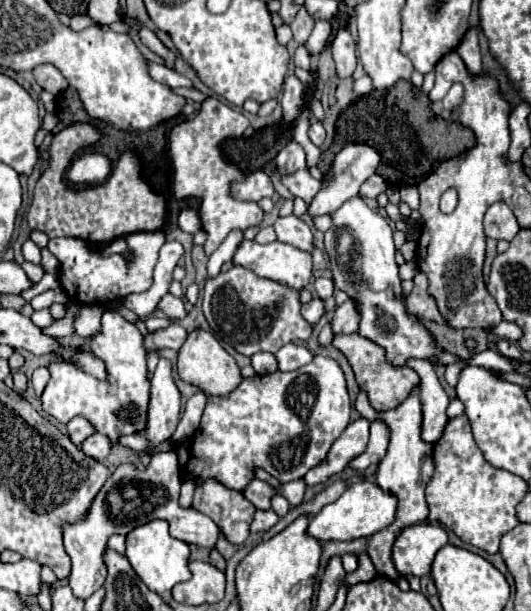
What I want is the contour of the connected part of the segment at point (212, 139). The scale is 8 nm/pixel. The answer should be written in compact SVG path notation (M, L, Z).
M208 98L206 102L202 102L202 108L194 120L174 126L170 134L170 156L174 162L174 196L178 200L182 198L202 200L200 220L202 220L202 228L208 232L208 240L204 244L206 256L210 256L222 244L222 240L228 236L230 230L234 228L246 230L250 226L258 226L264 216L264 212L258 208L256 202L240 202L230 198L228 184L244 178L244 172L228 164L222 158L222 152L218 146L224 138L242 136L242 132L248 126L250 122L240 110L234 110L232 106L216 98Z

